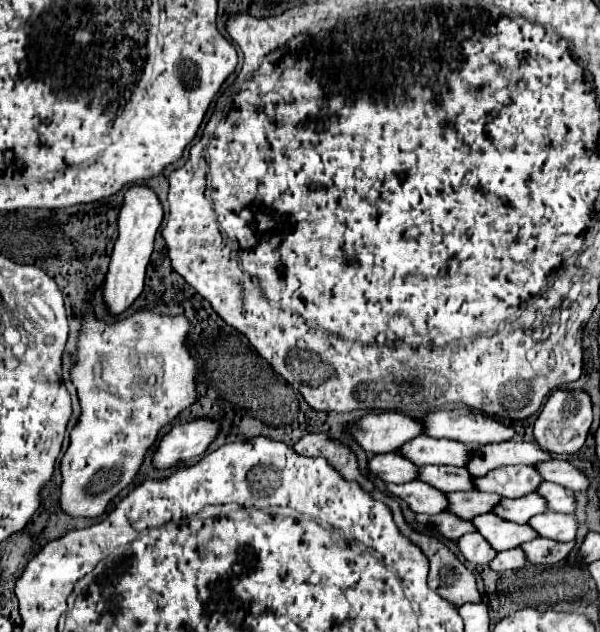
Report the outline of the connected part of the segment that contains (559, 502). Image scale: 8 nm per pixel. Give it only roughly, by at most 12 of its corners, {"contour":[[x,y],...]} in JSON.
{"contour":[[544,482],[538,494],[550,512],[574,514],[576,498],[560,484]]}

